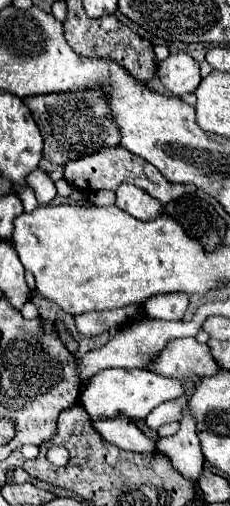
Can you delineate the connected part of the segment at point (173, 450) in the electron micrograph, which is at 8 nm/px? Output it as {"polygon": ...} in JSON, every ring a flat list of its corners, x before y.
{"polygon":[[185,404,179,434,160,438,156,442,156,450,163,452,165,456,169,456,173,466,183,476,189,476,191,480,197,480,197,476,203,470,203,460,205,458,203,458,201,444,199,444,199,438,197,438,197,432,195,432,195,418,191,414,189,404]]}

